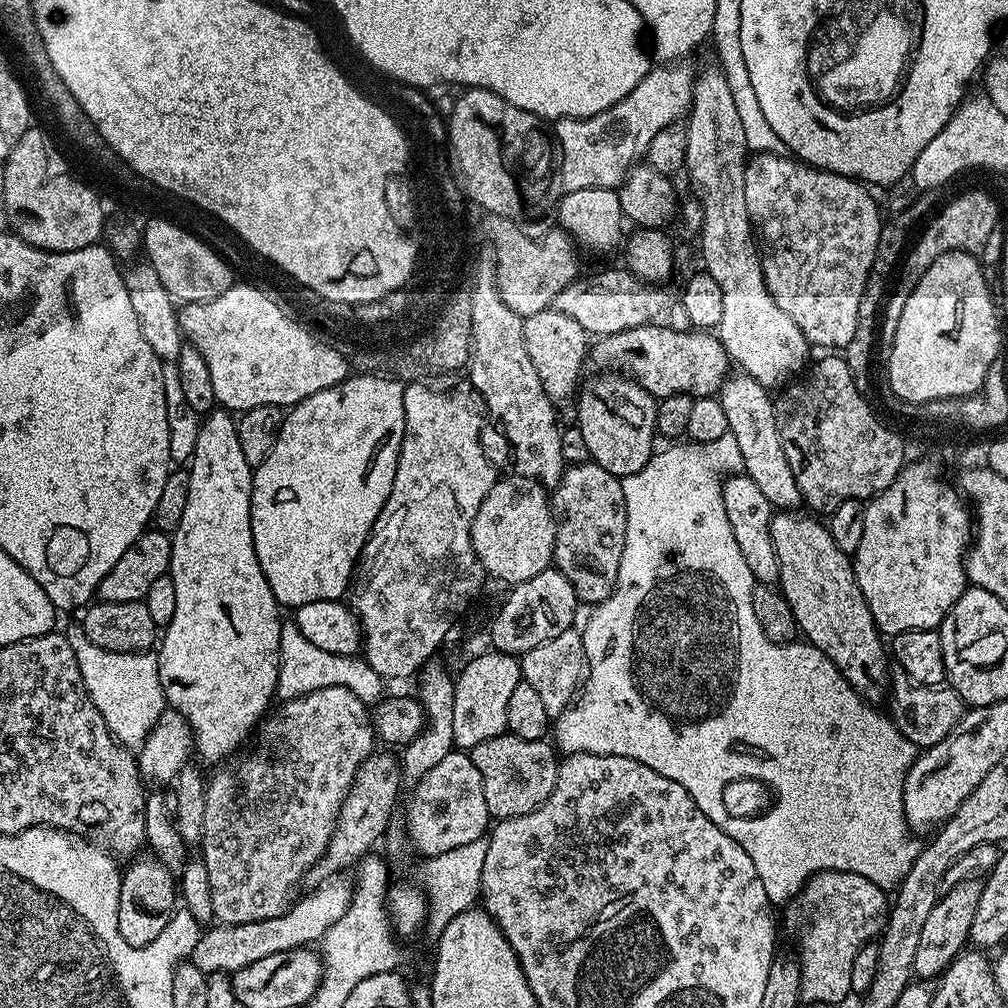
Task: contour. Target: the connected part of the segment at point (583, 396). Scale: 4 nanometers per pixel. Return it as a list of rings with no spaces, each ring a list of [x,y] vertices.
[[[600,374],[579,389],[575,423],[582,430],[591,463],[610,470],[621,478],[638,474],[654,455],[652,439],[657,439],[656,405],[658,400],[633,379],[623,374]]]

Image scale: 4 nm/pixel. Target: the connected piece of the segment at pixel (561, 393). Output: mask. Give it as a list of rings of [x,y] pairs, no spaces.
[[[555,306],[543,308],[538,314],[525,316],[524,333],[526,334],[526,354],[530,354],[530,362],[534,362],[534,370],[538,370],[542,390],[546,390],[553,405],[560,406],[563,400],[571,401],[577,395],[578,387],[582,382],[580,371],[586,368],[590,333],[582,330],[579,322],[562,314]]]

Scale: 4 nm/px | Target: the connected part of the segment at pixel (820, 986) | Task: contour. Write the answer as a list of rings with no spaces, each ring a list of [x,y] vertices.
[[[816,872],[787,905],[788,924],[800,939],[800,998],[840,1006],[851,993],[850,972],[864,944],[884,931],[890,900],[870,878],[849,872]]]

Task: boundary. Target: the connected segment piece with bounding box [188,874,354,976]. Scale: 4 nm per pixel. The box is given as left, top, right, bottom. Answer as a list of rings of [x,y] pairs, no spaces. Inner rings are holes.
[[[339,874],[329,877],[328,880],[307,891],[307,896],[301,895],[287,911],[278,918],[263,919],[259,922],[240,924],[216,924],[201,933],[198,945],[194,946],[189,961],[207,976],[216,972],[233,973],[244,966],[250,966],[261,958],[268,958],[272,954],[284,953],[286,950],[307,947],[320,941],[323,935],[334,923],[338,922],[349,908],[352,901],[354,880],[351,875]]]

